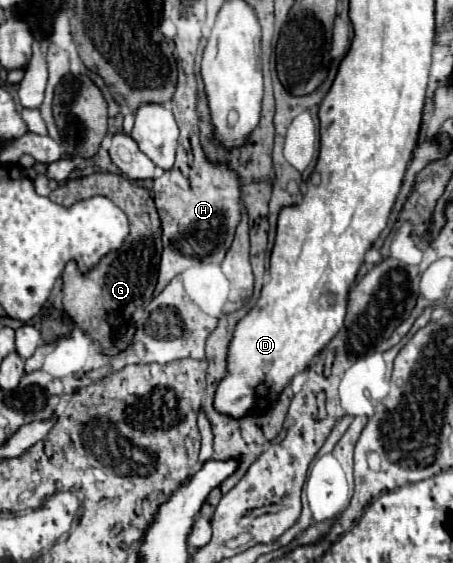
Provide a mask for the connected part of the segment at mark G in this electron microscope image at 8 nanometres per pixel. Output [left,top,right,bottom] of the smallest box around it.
[49,172,163,354]

